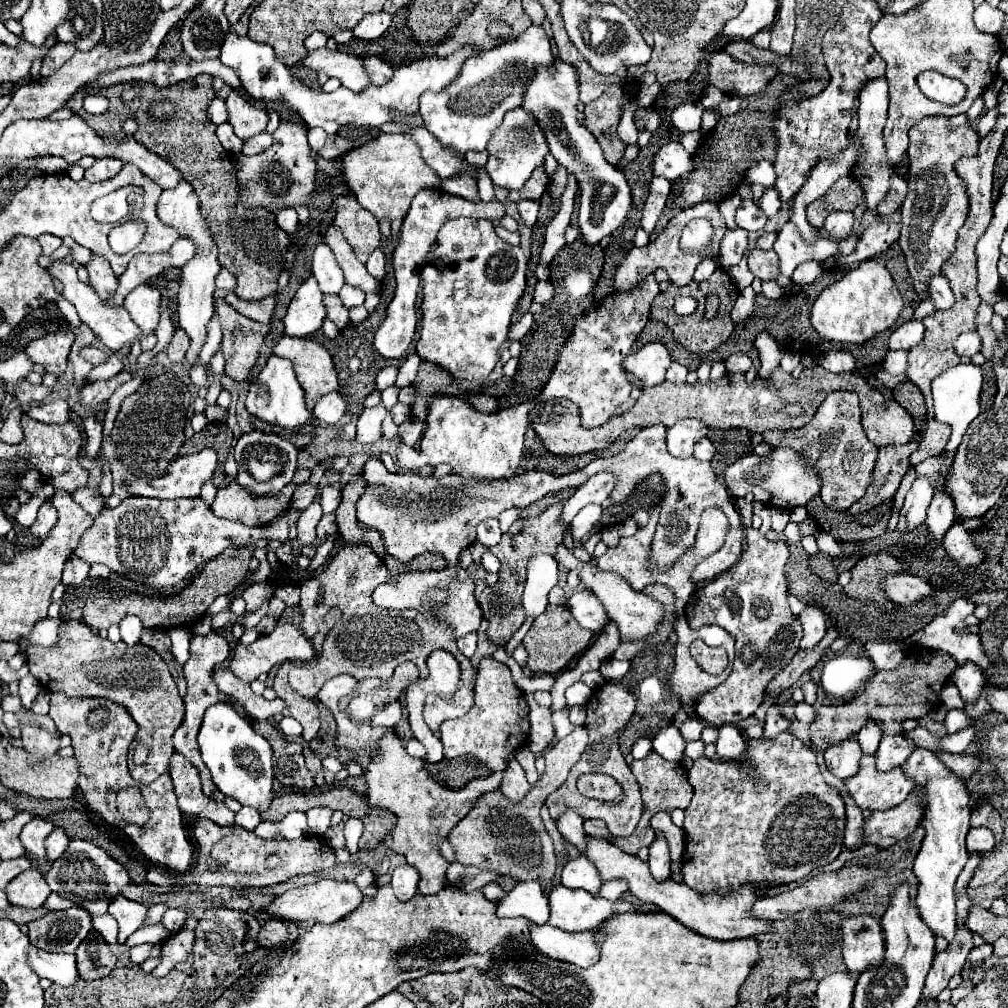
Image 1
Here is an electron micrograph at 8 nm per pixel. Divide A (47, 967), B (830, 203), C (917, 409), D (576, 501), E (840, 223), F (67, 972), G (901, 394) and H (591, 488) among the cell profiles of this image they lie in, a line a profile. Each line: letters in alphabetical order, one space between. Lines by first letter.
A F
B
C G
D H
E

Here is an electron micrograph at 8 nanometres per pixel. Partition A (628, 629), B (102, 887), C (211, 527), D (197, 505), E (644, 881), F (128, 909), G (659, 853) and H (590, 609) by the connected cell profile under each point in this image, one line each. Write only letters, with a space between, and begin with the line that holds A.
A
B
C D
E
F
G
H

